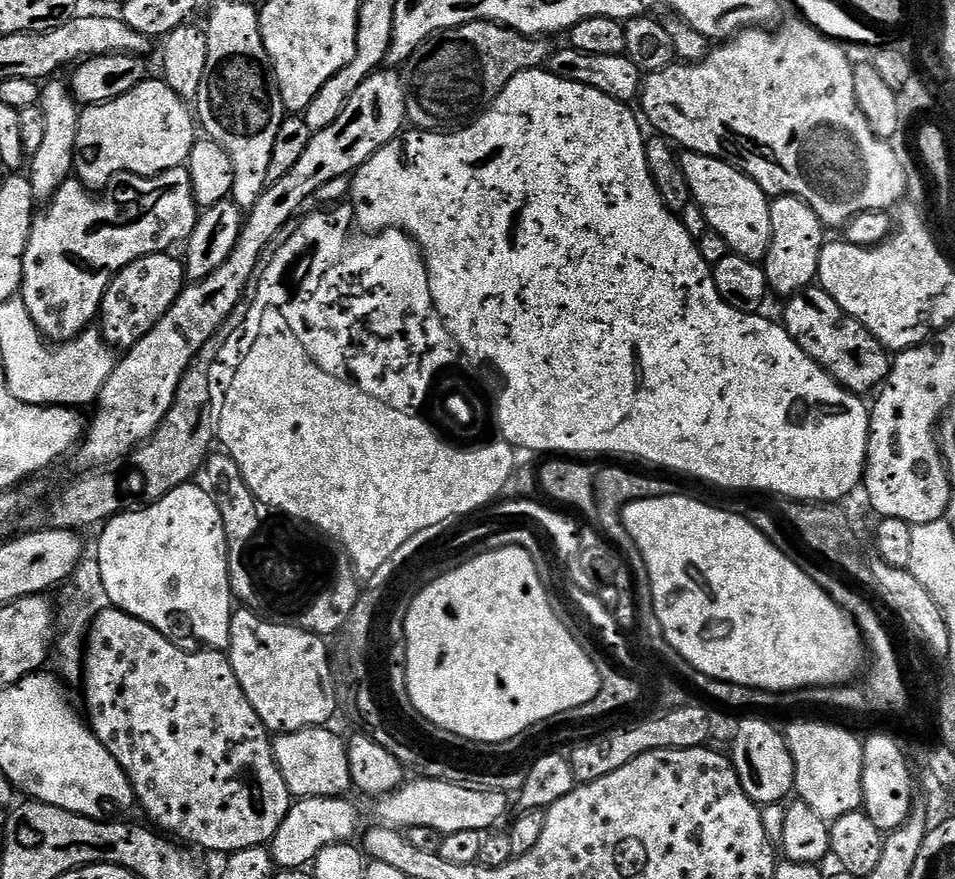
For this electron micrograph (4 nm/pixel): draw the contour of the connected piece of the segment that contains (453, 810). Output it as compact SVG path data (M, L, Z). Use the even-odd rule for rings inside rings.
M412 778L407 782L381 796L375 801L376 812L380 815L379 823L384 826L391 826L397 830L405 830L410 827L433 827L434 830L443 833L444 836L458 834L458 830L478 830L487 833L495 829L496 824L504 816L508 808L509 797L503 792L483 792L482 790L466 790L466 786L451 784L445 780L430 780L427 778Z

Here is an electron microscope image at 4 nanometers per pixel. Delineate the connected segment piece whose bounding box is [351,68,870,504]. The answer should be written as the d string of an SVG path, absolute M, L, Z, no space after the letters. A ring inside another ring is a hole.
M535 68L535 69L534 69L534 70L530 70L530 71L529 71L529 72L523 72L523 73L522 73L522 74L518 74L518 75L517 75L517 76L515 76L515 78L513 78L513 79L512 79L512 81L511 81L511 82L509 82L509 83L508 83L508 85L507 85L507 86L506 86L506 87L505 87L505 88L504 88L504 89L503 89L503 90L502 90L502 94L498 94L498 98L497 98L497 99L496 99L496 100L495 100L495 102L494 102L494 103L493 103L493 104L492 104L492 106L491 106L491 108L489 108L489 109L487 109L487 110L485 110L485 111L483 111L483 112L481 112L481 113L480 113L480 115L479 115L479 116L477 116L477 117L475 117L475 119L473 119L473 121L472 121L472 123L471 123L471 124L469 124L469 125L468 125L468 127L467 127L467 128L462 128L462 129L459 129L459 130L457 130L457 131L454 131L454 132L422 132L422 131L419 131L419 130L408 130L408 131L405 131L405 132L404 132L404 133L403 133L403 134L401 134L401 135L399 135L399 136L396 136L396 137L394 137L394 138L393 138L393 140L392 140L392 141L390 141L390 142L389 142L389 143L388 143L388 144L386 144L386 145L382 145L382 147L381 147L381 148L379 148L379 149L378 149L378 151L377 151L377 152L376 152L376 153L375 153L375 154L373 154L373 156L372 156L372 157L371 157L371 158L370 158L370 159L369 159L369 160L368 160L368 161L367 161L367 162L366 162L366 163L364 163L364 164L363 164L363 165L361 165L361 167L360 167L360 168L359 168L359 169L357 169L357 170L356 170L356 171L355 171L355 172L353 172L353 173L352 173L352 174L351 174L351 177L353 177L353 178L355 178L355 179L356 179L356 204L357 204L357 206L359 206L359 208L360 208L360 220L364 220L364 221L366 221L366 222L367 222L367 223L368 223L368 228L376 228L376 223L383 223L383 222L385 222L385 223L387 223L387 224L404 224L404 228L412 228L412 232L416 232L416 236L420 236L420 240L424 240L424 248L428 248L428 264L432 264L432 292L436 292L436 304L440 304L440 312L444 312L444 316L448 316L448 324L452 324L452 332L456 332L456 336L457 336L457 337L460 337L460 344L464 344L464 348L468 348L468 350L467 350L467 352L466 352L466 354L470 354L470 355L471 355L471 357L474 357L474 356L477 356L477 357L478 357L478 362L482 362L482 363L483 363L483 364L485 364L485 365L486 365L486 366L487 366L487 367L488 367L488 368L489 368L489 369L490 369L490 370L491 370L491 371L493 371L493 372L495 372L495 374L496 374L496 378L497 378L497 380L500 380L500 381L501 381L501 382L502 382L502 399L501 399L501 400L500 400L500 423L498 423L498 425L497 425L497 426L495 426L495 427L496 427L496 428L497 428L497 429L498 429L498 432L508 432L508 436L509 436L509 438L510 438L510 439L511 439L511 440L516 440L516 450L526 450L526 448L529 448L529 450L530 450L530 451L532 451L532 452L548 452L548 453L544 453L544 454L580 454L580 453L576 453L576 452L617 452L617 454L618 454L618 455L620 455L620 456L637 456L637 458L638 458L638 459L640 459L640 460L645 460L645 462L646 462L646 463L648 463L648 464L657 464L657 466L658 466L658 467L660 467L660 468L669 468L669 470L670 470L670 471L672 471L672 472L685 472L685 474L686 474L686 475L688 475L688 476L693 476L693 478L694 478L694 479L696 479L696 480L705 480L705 482L706 482L706 483L708 483L708 484L717 484L717 486L718 486L718 487L720 487L720 488L749 488L749 490L750 490L750 491L752 491L752 492L777 492L777 494L778 494L778 495L780 495L780 496L788 496L788 497L784 497L784 498L787 498L787 499L788 499L788 500L789 500L789 501L793 501L793 500L802 500L802 501L805 501L805 502L819 502L819 503L822 503L822 504L832 504L832 503L833 503L833 502L844 502L844 501L840 501L840 500L844 500L844 499L846 499L846 498L847 498L847 496L848 496L848 495L850 495L850 494L851 494L851 492L852 492L852 491L854 491L854 490L855 490L855 488L857 488L857 489L859 489L859 488L860 488L860 487L861 487L861 484L862 484L862 481L863 481L863 478L864 478L864 463L866 463L866 461L868 461L868 422L869 422L869 419L870 419L870 408L869 408L869 405L868 405L868 404L867 404L867 403L866 403L866 404L865 404L865 405L864 405L864 404L863 404L863 402L862 402L862 401L860 401L860 400L863 400L863 399L861 399L861 397L860 397L860 396L859 396L859 395L857 395L857 393L855 393L855 392L848 392L848 391L846 391L846 389L845 389L845 388L843 388L843 387L842 387L842 386L841 386L841 385L840 385L840 383L838 383L838 381L837 381L837 380L836 380L836 379L834 379L834 378L833 378L833 377L832 377L832 375L831 375L831 374L830 374L830 373L829 373L829 372L827 372L827 371L826 371L826 370L825 370L825 369L824 369L824 368L823 368L823 367L822 367L822 366L818 366L818 362L814 362L814 361L813 361L813 360L811 360L811 359L810 359L810 358L809 358L809 356L807 356L807 355L806 355L806 353L804 353L804 351L802 351L802 349L801 349L801 348L800 348L800 347L799 347L799 346L798 346L798 342L797 342L797 341L796 341L796 340L795 340L795 339L794 339L794 338L790 338L790 334L789 334L789 333L788 333L788 331L787 331L787 330L786 330L786 329L784 329L784 325L783 325L783 323L780 323L780 322L777 322L777 321L776 321L776 324L775 324L775 322L774 322L774 321L772 321L772 320L767 320L767 318L766 318L766 317L764 317L764 314L757 314L757 313L755 313L755 312L743 312L743 311L742 311L742 310L734 310L734 306L730 306L730 305L729 305L729 304L727 304L727 303L726 303L726 302L725 302L725 300L724 300L724 299L722 299L722 297L721 297L721 296L720 296L720 295L719 295L719 294L718 294L718 290L717 290L717 289L716 289L716 287L715 287L715 286L714 286L714 278L713 278L713 277L712 277L712 270L711 270L711 267L710 267L710 265L708 265L708 263L707 263L707 262L706 262L706 261L704 261L704 259L703 259L703 258L702 258L702 254L701 254L701 253L700 253L700 246L699 246L699 243L698 243L698 242L697 242L697 241L696 241L696 239L694 239L694 237L693 237L693 236L691 236L691 235L690 235L690 234L689 234L689 232L688 232L688 231L687 231L687 230L686 230L686 226L685 226L685 225L684 225L684 223L683 223L683 222L682 222L682 221L681 221L681 220L680 220L680 217L679 217L679 215L677 215L677 213L674 213L674 212L672 212L672 211L671 211L671 210L670 210L670 209L668 209L668 207L667 207L667 206L666 206L666 202L662 202L662 194L658 194L658 186L654 186L654 178L653 178L653 177L652 177L652 175L651 175L651 174L650 174L650 170L649 170L649 169L648 169L648 167L647 167L647 166L646 166L646 135L645 135L645 136L644 136L644 132L643 132L643 130L642 130L642 129L640 129L640 124L641 124L641 121L640 121L640 120L639 120L639 119L638 119L638 116L637 116L637 113L636 113L636 112L635 112L635 111L633 111L633 112L634 112L634 113L632 113L632 112L631 112L631 110L630 110L630 109L628 109L628 108L631 108L631 107L629 107L629 105L628 105L628 104L627 104L627 103L625 103L625 101L622 101L622 100L615 100L615 99L614 99L614 98L610 98L610 94L602 94L602 90L594 90L594 89L593 89L593 88L591 88L591 87L590 87L590 86L582 86L582 85L581 85L581 84L579 84L579 83L578 83L578 82L570 82L570 81L569 81L569 80L567 80L567 79L566 79L566 78L558 78L558 77L557 77L557 76L555 76L555 74L553 74L553 73L552 73L552 72L549 72L549 71L547 71L547 70L545 70L545 69L544 69L544 68Z

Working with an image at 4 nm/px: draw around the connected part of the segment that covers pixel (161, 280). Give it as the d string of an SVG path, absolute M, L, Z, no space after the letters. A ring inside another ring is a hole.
M155 252L149 256L139 256L130 266L126 266L108 283L106 294L98 309L98 331L103 336L109 348L127 350L133 348L139 340L146 338L160 319L174 306L178 294L186 287L186 269L183 259L172 257L168 252Z

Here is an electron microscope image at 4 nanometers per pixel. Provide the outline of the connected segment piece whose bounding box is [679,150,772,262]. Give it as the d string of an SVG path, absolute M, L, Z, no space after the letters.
M687 150L681 151L679 157L682 170L686 174L686 182L692 191L692 199L702 210L702 214L706 214L709 229L718 233L722 238L726 238L729 253L747 260L763 261L764 255L770 250L770 234L772 233L770 230L770 197L744 172L740 172L734 166L718 158Z

